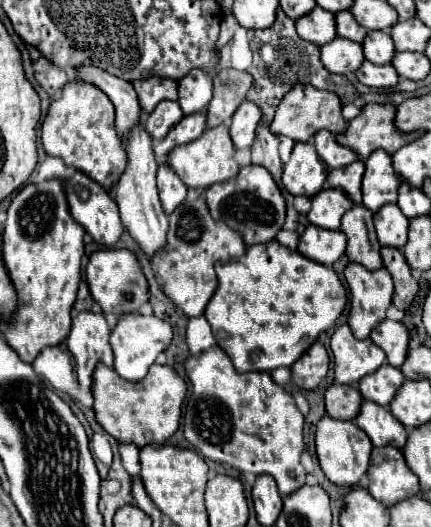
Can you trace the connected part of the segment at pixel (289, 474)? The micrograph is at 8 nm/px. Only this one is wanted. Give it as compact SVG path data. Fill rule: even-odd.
M212 347L200 357L190 357L186 373L192 383L192 395L184 413L184 437L200 455L228 463L242 473L272 475L282 497L306 483L306 469L300 463L300 455L306 449L302 439L304 417L296 409L294 397L276 385L270 373L238 373L220 347Z

